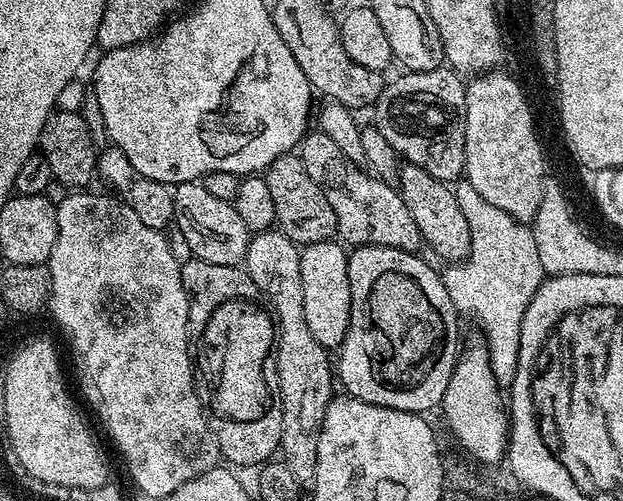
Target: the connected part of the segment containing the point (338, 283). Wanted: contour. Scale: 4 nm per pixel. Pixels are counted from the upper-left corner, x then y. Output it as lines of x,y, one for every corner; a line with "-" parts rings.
335,239
306,244
299,253
301,305
305,309
305,321
317,345
328,349
338,349
345,341
345,333
349,329
351,294
349,293
348,254
348,248

